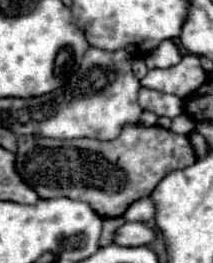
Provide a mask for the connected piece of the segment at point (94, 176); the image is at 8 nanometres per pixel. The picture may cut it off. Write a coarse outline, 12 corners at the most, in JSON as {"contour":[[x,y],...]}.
{"contour":[[128,125],[112,141],[18,137],[40,199],[120,217],[196,161],[188,135]]}

